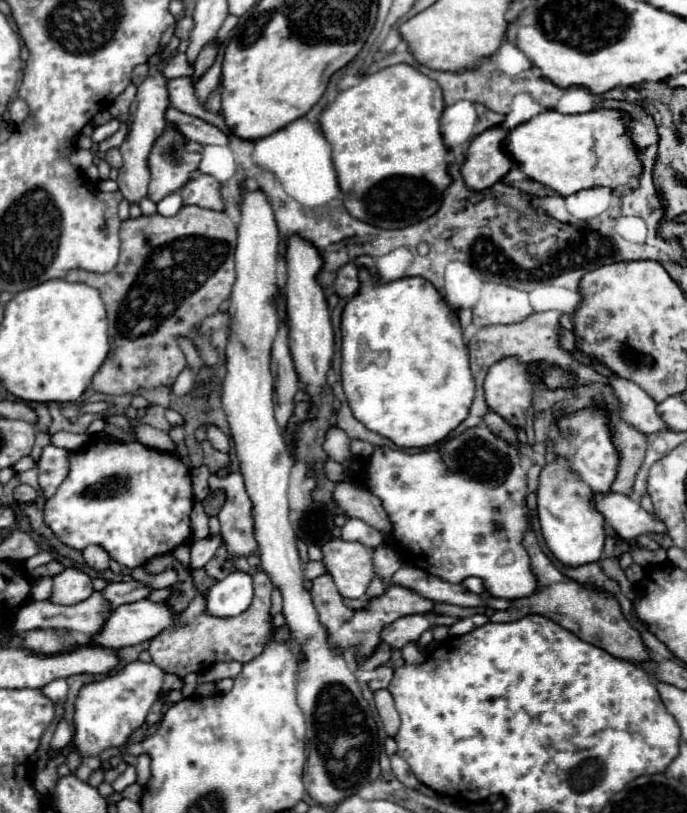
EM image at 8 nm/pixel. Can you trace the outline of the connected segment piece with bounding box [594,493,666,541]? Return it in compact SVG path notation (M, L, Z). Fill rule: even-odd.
M618 493L596 495L594 505L604 515L606 523L610 523L614 531L626 541L646 533L666 533L664 521L658 515L644 511L632 497Z

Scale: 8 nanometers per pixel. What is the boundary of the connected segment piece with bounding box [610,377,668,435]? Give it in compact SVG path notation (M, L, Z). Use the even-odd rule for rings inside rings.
M610 377L610 383L620 399L622 419L626 423L630 423L632 427L638 427L638 431L646 435L668 429L666 421L656 411L658 403L642 387L620 377Z

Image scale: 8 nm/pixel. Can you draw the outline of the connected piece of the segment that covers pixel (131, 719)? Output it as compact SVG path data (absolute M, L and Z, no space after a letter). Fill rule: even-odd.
M134 661L134 663L128 663L122 671L116 671L100 681L94 681L82 687L76 701L76 713L74 713L76 747L78 747L78 753L82 755L82 765L76 771L78 779L88 781L88 775L100 769L102 763L98 759L98 753L102 749L124 745L128 737L138 727L142 727L152 703L160 695L162 679L164 679L164 671L154 663Z

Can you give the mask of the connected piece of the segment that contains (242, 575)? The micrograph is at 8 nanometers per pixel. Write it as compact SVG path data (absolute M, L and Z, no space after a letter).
M232 571L228 577L212 585L206 593L210 615L232 617L244 613L254 597L252 575L246 571Z

